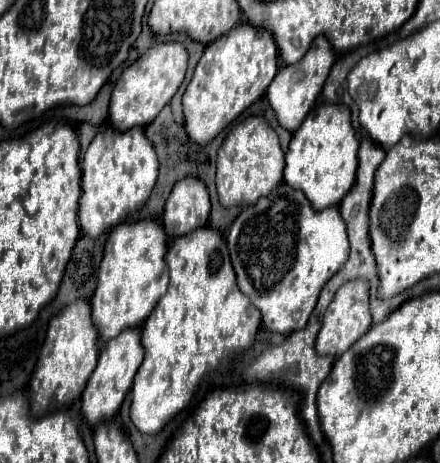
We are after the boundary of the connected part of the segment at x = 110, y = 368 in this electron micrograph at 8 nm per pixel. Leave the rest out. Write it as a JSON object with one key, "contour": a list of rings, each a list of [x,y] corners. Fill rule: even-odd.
{"contour":[[[122,331],[122,335],[118,335],[118,339],[110,339],[110,343],[106,343],[102,347],[98,365],[96,365],[94,373],[90,375],[88,385],[82,393],[82,413],[90,425],[96,425],[98,421],[110,419],[116,415],[126,393],[132,387],[134,375],[136,375],[142,359],[144,359],[144,347],[140,341],[140,331]]]}

